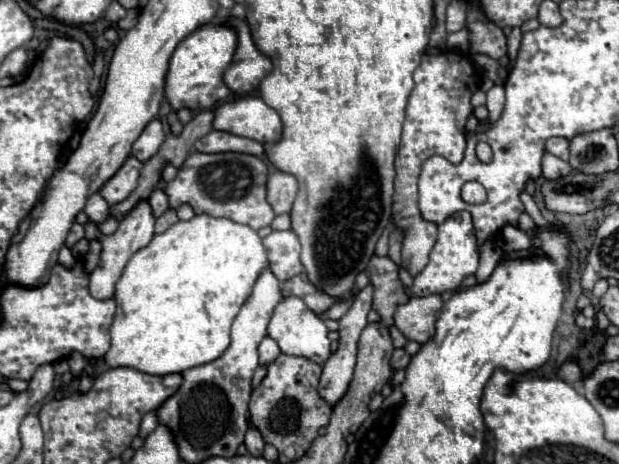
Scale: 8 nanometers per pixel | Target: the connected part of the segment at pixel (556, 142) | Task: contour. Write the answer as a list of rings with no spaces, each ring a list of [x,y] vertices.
[[[553,137],[553,139],[547,139],[545,143],[545,151],[549,151],[551,155],[555,157],[561,157],[561,159],[569,159],[569,141],[567,139],[559,139],[559,137]]]

